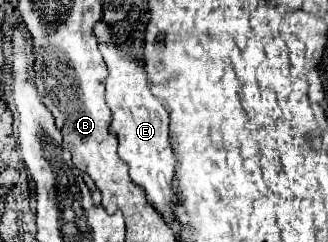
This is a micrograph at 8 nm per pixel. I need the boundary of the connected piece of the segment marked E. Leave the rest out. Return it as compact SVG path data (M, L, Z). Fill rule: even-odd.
M103 21L95 25L95 37L99 41L99 51L107 63L109 75L105 79L105 99L113 113L113 131L119 139L119 157L129 165L129 177L135 185L143 187L147 201L155 207L155 211L167 221L177 223L173 209L177 207L177 195L173 185L173 171L175 171L175 155L169 143L169 113L159 103L159 99L149 91L147 75L143 65L129 55L129 51L119 49L117 41L113 39L111 27Z

